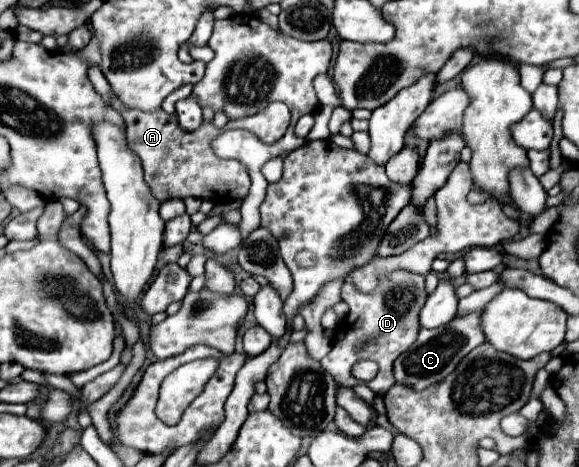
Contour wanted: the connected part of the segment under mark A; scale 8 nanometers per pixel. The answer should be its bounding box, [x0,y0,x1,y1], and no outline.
[121,109,251,201]

